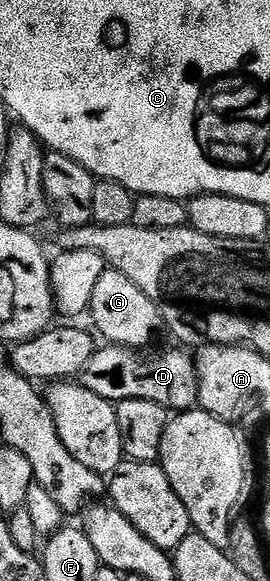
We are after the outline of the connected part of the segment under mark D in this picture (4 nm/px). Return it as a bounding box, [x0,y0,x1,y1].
[80,345,198,413]

